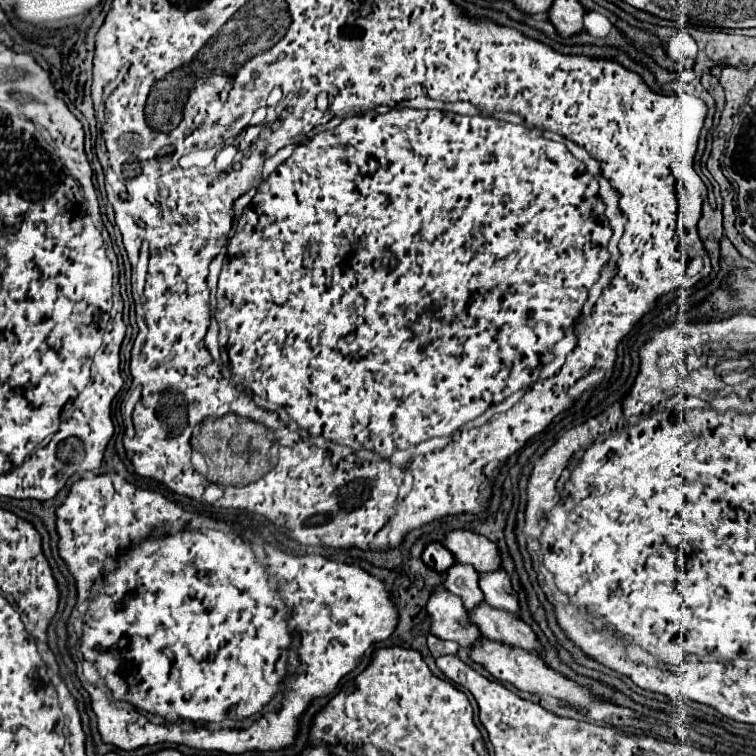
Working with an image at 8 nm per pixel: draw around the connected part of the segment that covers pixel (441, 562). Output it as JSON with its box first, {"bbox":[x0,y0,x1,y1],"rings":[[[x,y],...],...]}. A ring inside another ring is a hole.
{"bbox":[422,543,454,573],"rings":[[[430,543],[424,553],[422,553],[422,561],[434,569],[436,573],[444,573],[450,569],[450,565],[454,565],[454,555],[440,543]]]}

